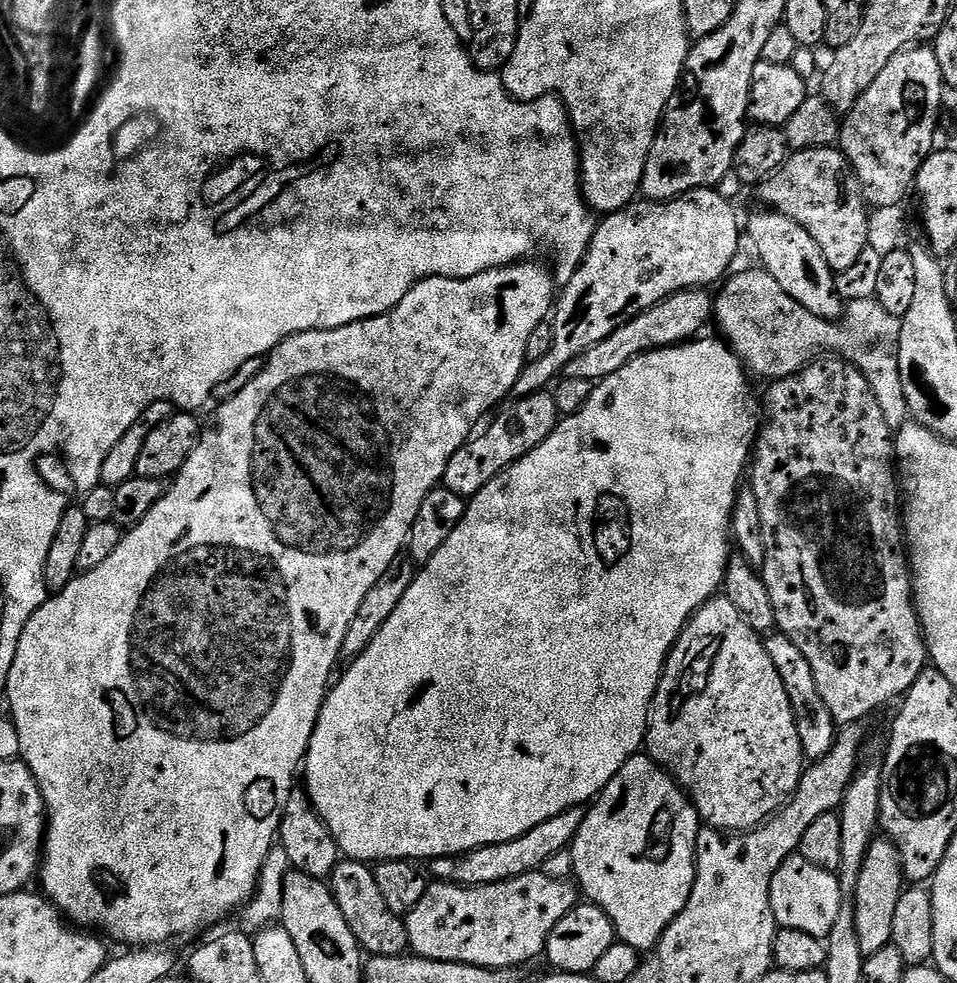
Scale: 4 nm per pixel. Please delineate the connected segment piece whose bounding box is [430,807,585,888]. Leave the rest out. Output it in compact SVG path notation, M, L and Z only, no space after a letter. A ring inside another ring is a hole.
M583 807L562 810L562 814L554 814L554 818L546 818L546 822L534 826L534 830L526 830L526 834L510 842L487 844L453 856L437 856L430 864L433 872L431 875L445 884L460 884L463 888L477 888L483 884L506 882L510 878L518 878L527 872L543 869L547 860L554 854L558 854L558 850L572 847L584 821L584 813Z

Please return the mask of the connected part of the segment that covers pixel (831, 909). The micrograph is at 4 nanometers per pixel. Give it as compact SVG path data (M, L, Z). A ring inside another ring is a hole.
M799 854L786 858L770 882L770 906L774 910L777 925L802 930L822 941L827 941L830 930L834 930L834 922L843 901L839 875L822 866L814 866L814 862Z

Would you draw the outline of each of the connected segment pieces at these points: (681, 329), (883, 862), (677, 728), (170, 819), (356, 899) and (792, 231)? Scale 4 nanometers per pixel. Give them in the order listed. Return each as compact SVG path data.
M707 287L675 292L654 307L639 312L633 320L627 320L622 327L614 330L614 334L602 338L602 342L578 354L574 362L564 367L563 375L599 382L610 378L610 374L622 370L622 366L626 366L644 352L655 352L658 348L673 348L675 344L688 343L689 340L699 337L703 333L700 331L713 319L713 299L713 293Z
M877 838L868 847L862 870L858 874L858 886L852 901L854 902L854 922L858 929L858 946L862 946L865 958L878 954L892 942L894 930L894 909L898 907L898 898L904 893L906 877L900 865L900 855L892 841Z
M717 594L704 603L690 617L688 625L684 627L676 644L668 653L664 672L658 682L658 690L652 699L652 709L648 712L648 733L644 735L643 747L646 749L647 755L652 757L652 761L660 765L688 793L688 798L695 806L701 821L707 827L715 828L717 832L739 834L757 828L768 817L775 816L796 793L796 787L806 767L806 757L802 750L802 738L798 736L794 710L790 706L790 694L786 694L786 686L782 686L782 678L778 674L778 670L774 670L774 662L770 662L770 654L766 654L761 633L756 632L748 625L746 618L742 618L742 614L738 614L734 602L730 602L727 596Z
M517 262L508 264L505 268L491 268L482 274L474 274L470 278L461 280L431 276L428 280L415 284L406 294L406 298L398 302L398 306L394 306L389 312L383 312L380 316L356 320L341 328L299 332L296 336L286 338L272 349L265 359L264 369L257 374L254 382L250 382L250 386L246 386L246 390L238 390L234 398L215 405L216 413L213 414L209 424L207 421L203 425L198 446L194 446L190 458L186 458L180 471L167 485L164 497L160 499L158 506L154 506L154 510L150 510L146 518L131 525L121 535L118 550L114 550L114 554L110 554L110 558L106 558L102 566L94 566L94 570L89 572L80 572L61 592L49 595L43 606L30 618L30 622L26 622L22 630L22 638L18 642L18 650L14 654L14 662L10 666L6 707L11 715L12 725L16 727L20 756L38 782L46 809L46 833L42 863L38 869L38 884L40 880L41 886L44 887L43 895L51 900L73 925L83 926L88 930L94 930L90 928L120 928L120 940L128 944L124 946L164 946L172 942L168 940L176 940L179 936L192 936L195 932L200 932L203 928L226 919L232 911L235 913L243 909L248 899L255 894L262 862L266 862L266 854L270 854L272 845L277 843L286 802L294 791L292 779L295 776L297 779L304 758L308 755L310 738L314 734L314 726L320 717L320 707L323 706L324 698L330 691L332 671L336 668L336 660L341 659L340 651L342 642L346 638L346 630L350 630L350 622L354 622L354 614L358 614L358 606L362 606L362 598L366 598L366 594L370 594L370 586L374 586L374 582L378 582L378 578L386 574L386 566L390 566L390 562L394 562L397 556L405 551L412 534L412 523L414 518L418 518L418 506L422 506L422 498L426 498L426 494L430 494L430 490L443 481L444 471L450 458L463 444L468 443L473 435L472 424L478 423L484 415L487 417L493 409L503 405L513 395L520 372L528 360L526 342L530 334L534 334L535 328L545 323L553 311L554 297L558 292L553 273L549 269L547 272L540 264L528 263L532 262Z
M341 859L330 877L332 897L342 910L342 918L346 918L346 926L360 943L361 949L368 956L403 956L409 951L408 925L405 917L394 914L390 906L378 891L375 871L367 868L360 860Z
M775 210L763 211L754 213L746 220L746 236L752 239L762 268L806 310L822 319L839 321L846 304L836 289L837 273L832 271L830 262L826 262L818 242L814 242L814 238L810 238L810 234L806 234L806 230L802 230L792 216Z

